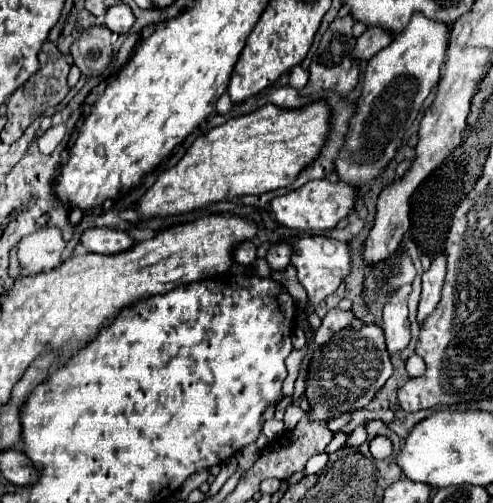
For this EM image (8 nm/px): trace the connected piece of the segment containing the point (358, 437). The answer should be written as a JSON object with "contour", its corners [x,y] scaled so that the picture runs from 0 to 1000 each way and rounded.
{"contour":[[[734,843],[734,847],[718,851],[718,859],[706,867],[702,887],[730,887],[730,883],[738,883],[738,879],[742,879],[742,871],[746,871],[746,863],[742,863],[742,847]]]}

